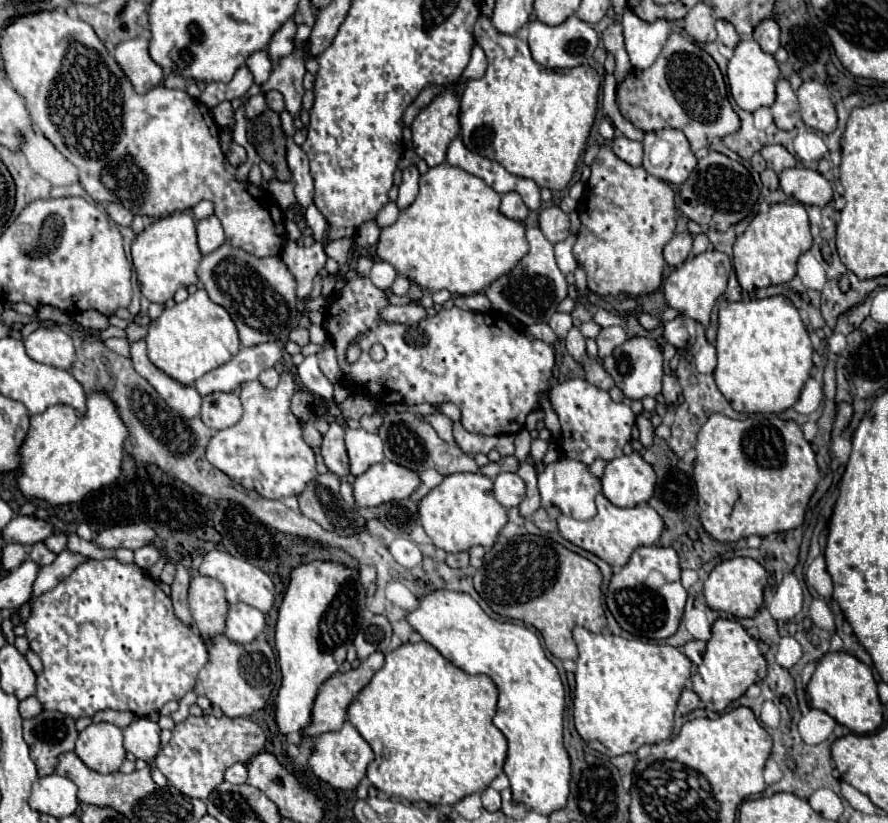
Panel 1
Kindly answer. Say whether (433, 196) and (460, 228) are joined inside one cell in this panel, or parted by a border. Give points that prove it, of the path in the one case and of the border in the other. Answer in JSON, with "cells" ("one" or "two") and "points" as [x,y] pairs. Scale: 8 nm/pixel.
{"cells":"one","points":[[449,206]]}

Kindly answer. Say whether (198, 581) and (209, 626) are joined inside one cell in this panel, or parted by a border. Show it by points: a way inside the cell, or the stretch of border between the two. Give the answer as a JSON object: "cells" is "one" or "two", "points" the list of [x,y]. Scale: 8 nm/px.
{"cells":"one","points":[[200,611]]}

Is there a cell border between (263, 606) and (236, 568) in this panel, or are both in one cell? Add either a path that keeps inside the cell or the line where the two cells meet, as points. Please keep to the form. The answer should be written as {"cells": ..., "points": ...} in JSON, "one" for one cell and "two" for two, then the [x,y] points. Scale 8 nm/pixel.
{"cells":"one","points":[[252,587]]}

